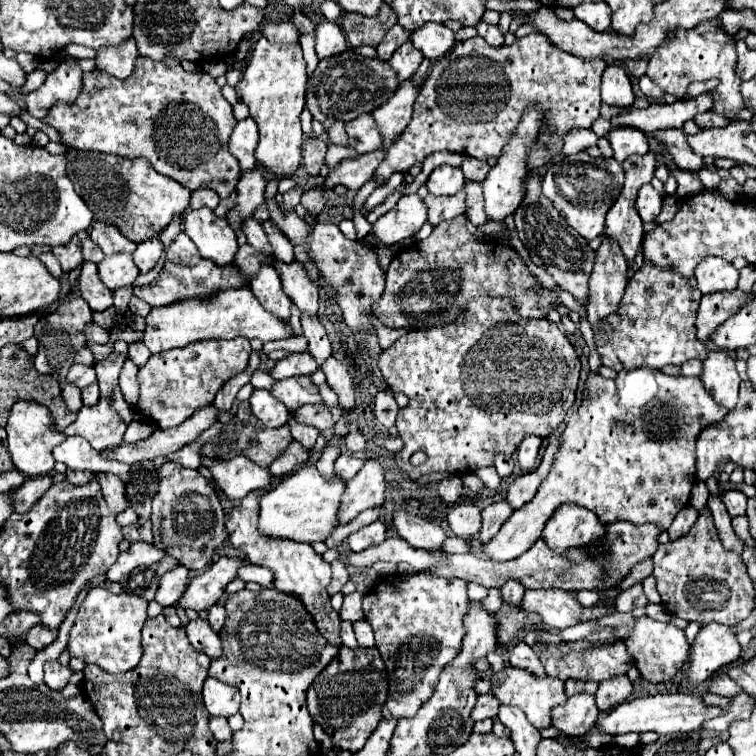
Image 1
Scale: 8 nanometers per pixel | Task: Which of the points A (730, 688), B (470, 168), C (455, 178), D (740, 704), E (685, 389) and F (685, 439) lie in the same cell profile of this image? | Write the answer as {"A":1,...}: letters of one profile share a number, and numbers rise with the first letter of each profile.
{"A":1,"B":2,"C":3,"D":4,"E":5,"F":5}

